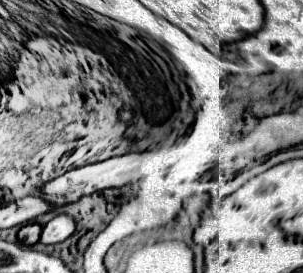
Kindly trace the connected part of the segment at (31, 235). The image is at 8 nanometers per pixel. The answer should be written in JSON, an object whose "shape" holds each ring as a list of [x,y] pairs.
{"shape":[[[27,223],[19,229],[19,241],[23,245],[35,245],[39,241],[39,235],[41,235],[41,225],[39,223]]]}

